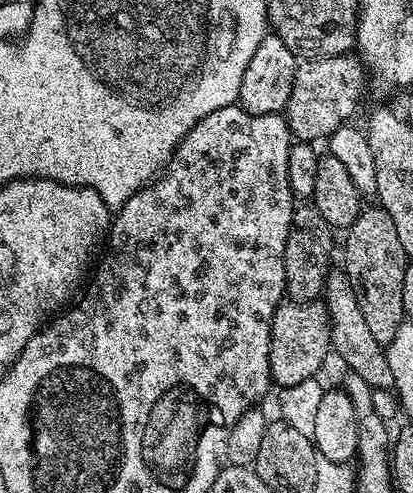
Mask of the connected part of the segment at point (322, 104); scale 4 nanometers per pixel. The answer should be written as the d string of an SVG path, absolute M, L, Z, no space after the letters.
M344 53L343 55L335 55L334 57L311 57L302 60L298 64L297 70L295 71L295 83L291 83L291 99L287 99L287 107L283 114L286 121L289 123L289 132L292 134L297 141L308 141L310 143L317 143L317 140L327 139L330 137L341 125L352 122L353 112L357 109L357 104L361 101L361 96L365 93L365 81L367 85L367 74L365 72L364 65L361 64L360 56L350 55L349 53Z

